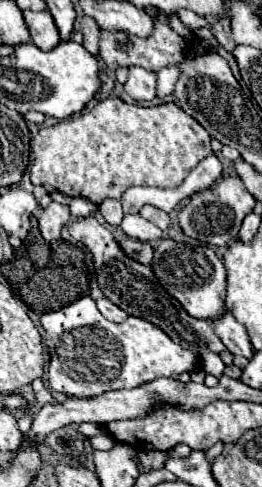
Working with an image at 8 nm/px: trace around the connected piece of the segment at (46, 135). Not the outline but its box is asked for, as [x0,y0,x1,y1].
[30,96,212,204]

